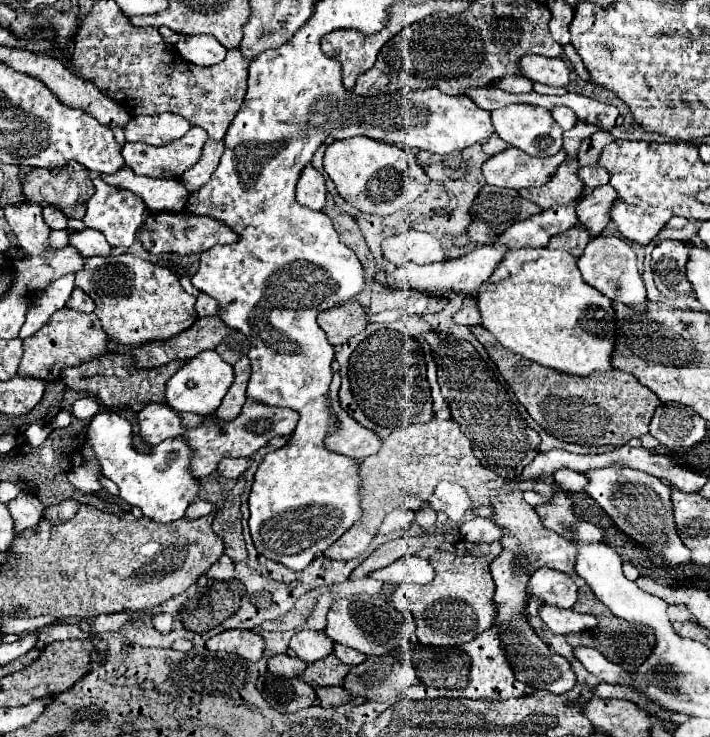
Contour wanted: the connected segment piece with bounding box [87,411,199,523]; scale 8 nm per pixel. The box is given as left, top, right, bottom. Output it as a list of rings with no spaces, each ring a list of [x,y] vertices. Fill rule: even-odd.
[[[115,411],[97,413],[91,419],[87,439],[97,453],[97,459],[103,467],[103,475],[119,487],[121,499],[139,507],[145,517],[157,523],[177,521],[185,515],[189,503],[197,497],[199,485],[189,471],[191,447],[183,439],[167,439],[159,443],[149,455],[137,453],[131,447],[131,423]],[[155,451],[159,455],[155,455]]]

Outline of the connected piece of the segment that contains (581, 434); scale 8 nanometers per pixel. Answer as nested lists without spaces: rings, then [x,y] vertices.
[[[481,325],[471,327],[471,333],[481,341],[489,357],[495,361],[501,375],[513,389],[517,401],[549,435],[585,447],[621,447],[629,439],[641,437],[649,431],[651,417],[661,405],[661,401],[653,391],[635,381],[633,375],[623,373],[619,369],[597,371],[595,375],[585,377],[563,375],[561,371],[539,367],[537,363],[531,363],[529,359],[507,351]]]

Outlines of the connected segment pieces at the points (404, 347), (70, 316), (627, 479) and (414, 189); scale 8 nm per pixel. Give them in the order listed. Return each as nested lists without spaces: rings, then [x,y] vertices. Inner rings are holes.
[[[389,329],[371,333],[353,351],[347,375],[351,393],[355,395],[355,391],[361,391],[359,395],[355,395],[359,409],[375,425],[395,429],[411,423],[427,423],[433,419],[431,389],[425,377],[425,359],[415,339]]]
[[[63,309],[51,315],[47,325],[43,325],[35,335],[23,341],[23,357],[19,363],[19,375],[31,375],[43,381],[55,381],[61,369],[75,367],[89,359],[107,353],[107,333],[101,329],[101,321],[93,313],[79,313],[73,309]]]
[[[601,467],[595,471],[585,471],[587,477],[587,487],[585,493],[593,497],[605,513],[615,521],[615,525],[627,533],[631,539],[637,543],[645,545],[653,553],[659,553],[669,565],[679,565],[691,561],[691,551],[683,547],[677,529],[673,525],[673,515],[671,515],[671,499],[669,499],[669,485],[665,485],[661,479],[631,469],[631,467]]]
[[[351,137],[335,141],[325,149],[323,169],[335,183],[337,193],[355,209],[373,215],[391,215],[417,199],[429,185],[429,177],[415,163],[409,149],[391,143],[373,141],[369,137]]]

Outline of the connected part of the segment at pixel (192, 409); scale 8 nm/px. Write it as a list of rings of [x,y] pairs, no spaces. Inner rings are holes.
[[[203,351],[189,361],[171,377],[165,387],[165,403],[171,405],[175,411],[189,411],[189,413],[213,413],[219,409],[221,399],[225,397],[234,381],[234,371],[231,365],[226,365],[219,359],[215,351]]]

